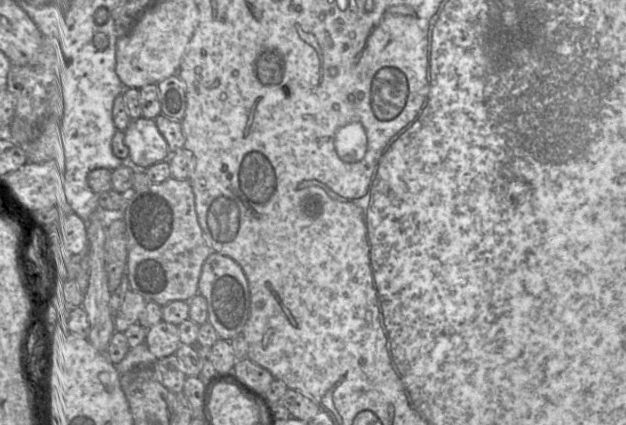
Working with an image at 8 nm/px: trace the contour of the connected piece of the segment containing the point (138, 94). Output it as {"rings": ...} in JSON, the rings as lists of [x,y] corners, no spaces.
{"rings":[[[157,84],[141,88],[126,88],[121,95],[132,120],[154,119],[161,115]]]}

